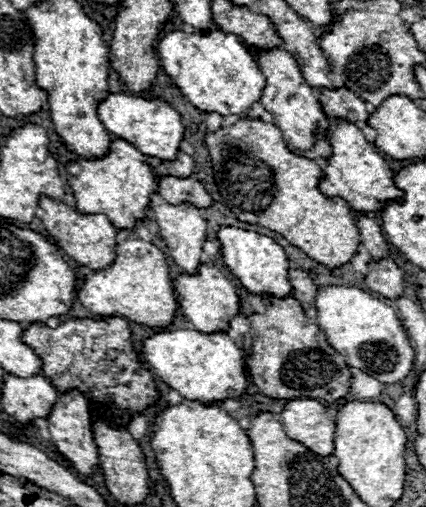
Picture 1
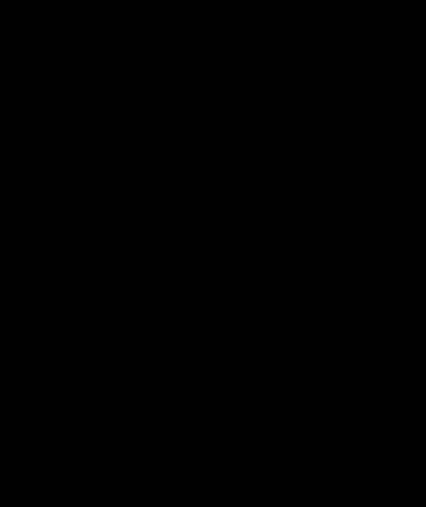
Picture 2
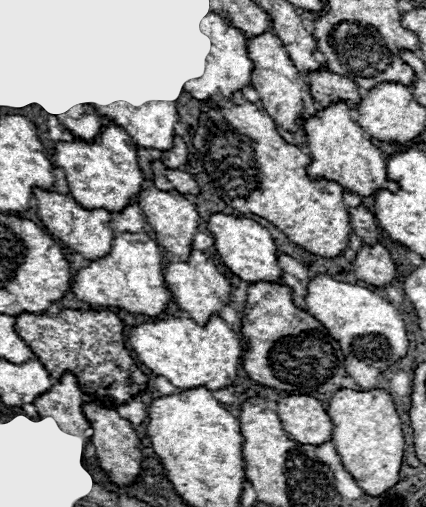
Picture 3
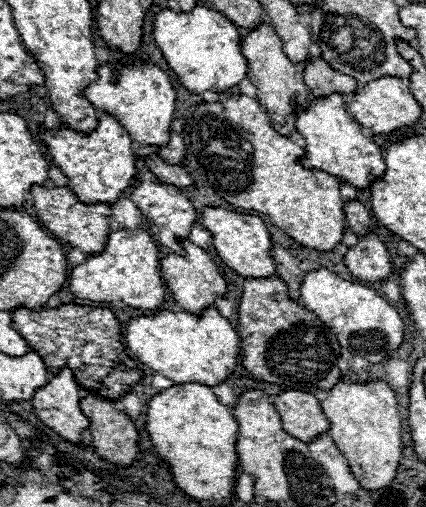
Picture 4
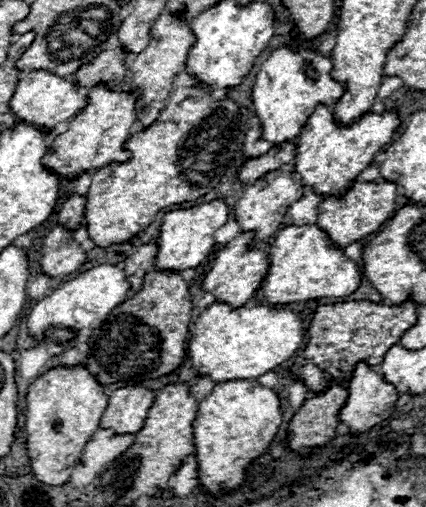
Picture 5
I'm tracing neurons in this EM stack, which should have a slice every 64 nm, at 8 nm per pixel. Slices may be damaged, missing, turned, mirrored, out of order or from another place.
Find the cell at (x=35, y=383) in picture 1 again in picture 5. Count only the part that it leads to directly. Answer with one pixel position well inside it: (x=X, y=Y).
(x=412, y=371)

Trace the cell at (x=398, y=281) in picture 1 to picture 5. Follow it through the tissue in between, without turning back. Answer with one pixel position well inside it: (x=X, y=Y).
(x=60, y=255)

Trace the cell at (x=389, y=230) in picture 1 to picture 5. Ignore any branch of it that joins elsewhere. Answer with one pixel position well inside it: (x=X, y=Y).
(x=16, y=194)

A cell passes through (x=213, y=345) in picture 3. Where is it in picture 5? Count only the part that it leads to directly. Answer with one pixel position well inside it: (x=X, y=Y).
(x=225, y=343)

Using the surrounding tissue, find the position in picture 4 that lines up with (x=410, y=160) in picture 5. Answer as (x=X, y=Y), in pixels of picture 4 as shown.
(x=15, y=160)

